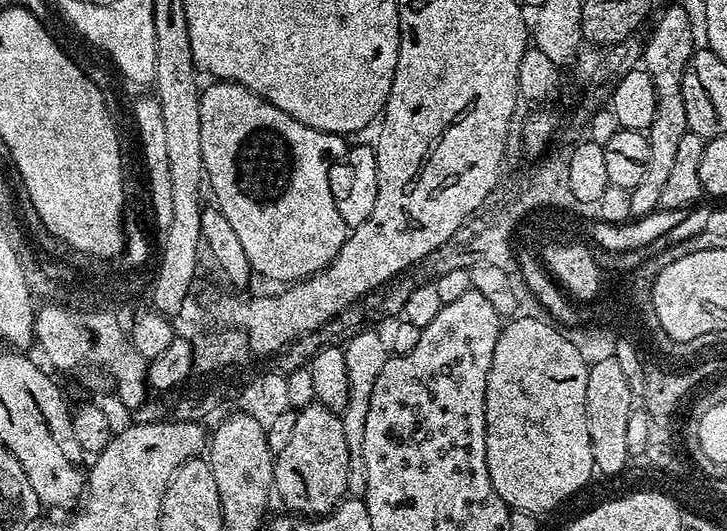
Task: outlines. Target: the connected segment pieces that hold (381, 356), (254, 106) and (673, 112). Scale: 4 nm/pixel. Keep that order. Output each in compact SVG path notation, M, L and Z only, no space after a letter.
M376 330L368 331L372 332L360 332L357 336L350 337L348 344L345 343L343 345L344 357L346 358L346 370L350 378L350 398L342 413L342 430L346 434L346 446L350 454L347 495L352 498L363 498L366 494L366 462L362 458L362 442L366 434L366 410L370 410L370 394L374 394L374 382L378 382L378 374L382 374L382 366L386 366L390 355L390 348L386 343L385 337L383 340L383 338L376 333Z
M216 80L209 88L205 87L200 93L200 113L202 114L202 162L207 187L212 187L216 195L215 207L222 214L226 214L226 222L230 222L230 230L238 234L238 242L246 250L246 258L250 258L250 266L257 277L265 276L268 280L284 280L283 282L299 282L315 276L316 273L328 267L333 259L342 250L345 240L348 239L349 229L342 222L342 214L338 214L338 206L334 206L334 194L330 194L330 170L333 164L348 151L350 144L339 132L323 132L314 130L298 118L290 118L278 106L268 100L263 100L258 94L240 84L233 84L230 80Z
M668 8L656 20L652 33L647 33L644 42L642 67L650 74L654 84L654 122L646 129L650 142L650 166L646 174L638 181L638 186L630 189L630 214L633 218L650 215L660 208L662 189L664 189L682 134L686 134L686 105L682 102L682 74L694 51L692 45L692 20L684 8Z

